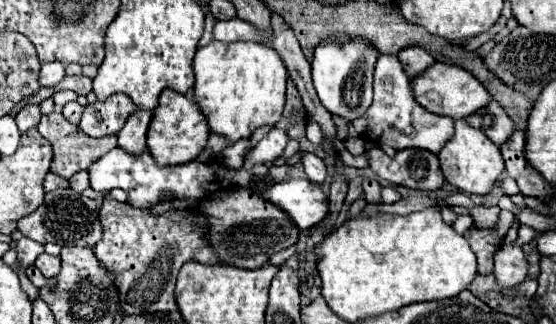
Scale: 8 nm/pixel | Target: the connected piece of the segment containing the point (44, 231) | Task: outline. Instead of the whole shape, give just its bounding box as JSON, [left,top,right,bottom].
[18,189,102,247]

